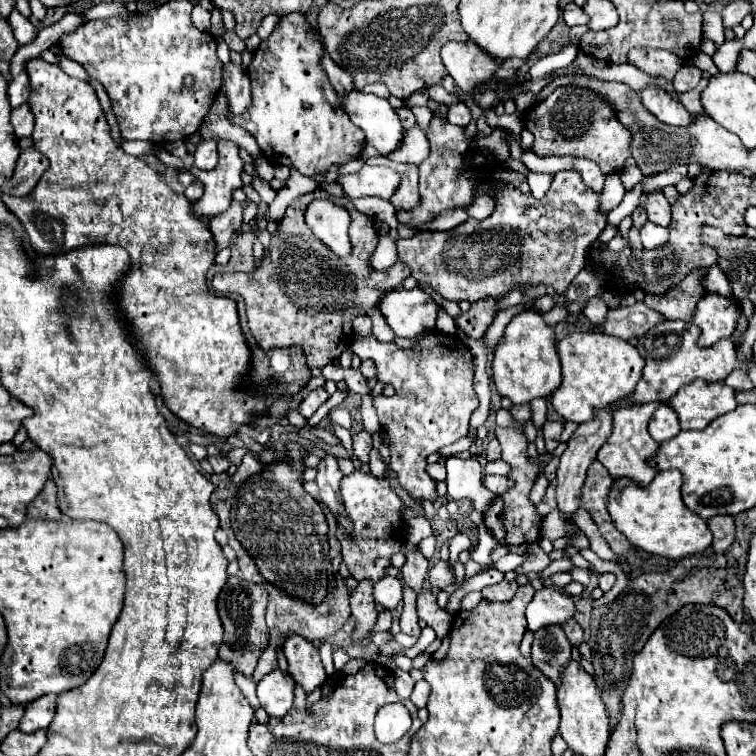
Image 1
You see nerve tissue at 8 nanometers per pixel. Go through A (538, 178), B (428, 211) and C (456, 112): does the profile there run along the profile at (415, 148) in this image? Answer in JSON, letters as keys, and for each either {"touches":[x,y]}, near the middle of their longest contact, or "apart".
{"A":"apart","B":{"touches":[429,150]},"C":"apart"}

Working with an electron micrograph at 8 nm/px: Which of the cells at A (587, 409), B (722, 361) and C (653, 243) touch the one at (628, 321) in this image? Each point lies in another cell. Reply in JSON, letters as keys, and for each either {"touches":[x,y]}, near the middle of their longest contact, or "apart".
{"A":{"touches":[612,335]},"B":{"touches":[652,328]},"C":"apart"}

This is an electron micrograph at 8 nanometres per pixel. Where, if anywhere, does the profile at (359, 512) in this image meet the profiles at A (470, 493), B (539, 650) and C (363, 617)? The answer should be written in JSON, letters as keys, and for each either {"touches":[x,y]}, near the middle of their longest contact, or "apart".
{"A":"apart","B":"apart","C":{"touches":[367,580]}}

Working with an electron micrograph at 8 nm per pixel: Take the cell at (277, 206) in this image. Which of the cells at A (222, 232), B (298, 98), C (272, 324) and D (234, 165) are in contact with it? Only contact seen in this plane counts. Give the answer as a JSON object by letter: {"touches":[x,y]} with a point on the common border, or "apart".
{"A":"apart","B":{"touches":[304,174]},"C":{"touches":[286,209]},"D":"apart"}

